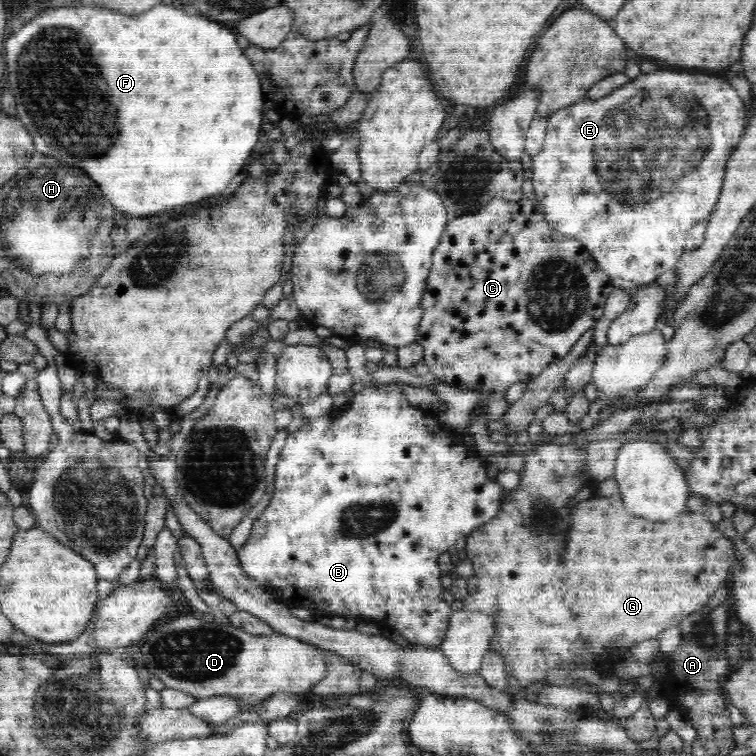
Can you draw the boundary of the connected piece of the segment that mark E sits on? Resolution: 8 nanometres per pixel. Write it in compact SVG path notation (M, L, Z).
M670 70L638 76L614 90L609 96L601 97L596 101L582 100L548 116L548 132L540 152L533 158L531 168L536 200L544 210L544 216L551 227L564 236L578 239L609 276L615 287L628 291L634 290L637 285L653 283L661 274L668 270L675 270L678 260L686 251L688 232L699 222L706 221L718 202L720 193L723 191L728 159L739 145L745 131L744 126L746 126L746 106L740 100L738 92L720 78L670 72Z

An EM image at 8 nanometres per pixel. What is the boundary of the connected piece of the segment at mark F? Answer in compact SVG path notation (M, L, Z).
M156 4L144 14L132 18L120 16L116 11L93 6L48 10L25 24L18 32L12 33L4 44L4 56L9 88L16 98L16 115L22 121L24 128L31 133L35 152L42 152L44 156L52 156L62 164L72 164L74 168L80 168L100 186L102 194L114 208L132 216L148 216L148 214L168 210L170 204L174 208L174 206L182 206L188 202L196 202L220 194L232 182L232 178L246 166L248 158L256 150L254 146L261 145L258 144L258 140L263 141L260 128L262 128L262 110L265 109L262 106L265 105L266 97L263 88L260 88L261 80L258 80L250 59L244 56L244 50L236 44L236 36L230 30L222 28L220 24L212 20L208 22L200 16L190 16L184 10L174 8L172 4Z

